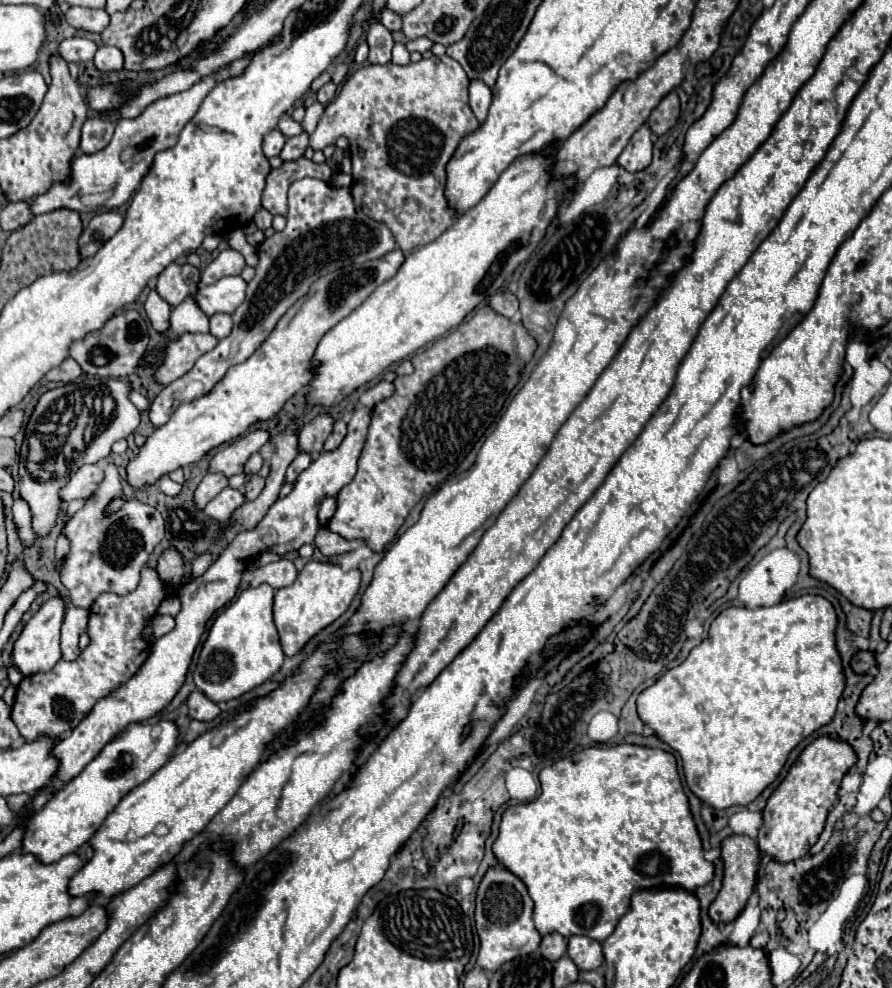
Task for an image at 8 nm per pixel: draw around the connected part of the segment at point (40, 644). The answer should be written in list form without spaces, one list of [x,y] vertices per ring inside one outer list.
[[[56,595],[56,597],[48,599],[40,607],[40,611],[26,623],[22,635],[14,643],[14,653],[12,653],[12,661],[22,671],[22,675],[50,671],[62,659],[62,655],[60,655],[60,627],[62,627],[64,615],[66,615],[66,603],[62,597]]]

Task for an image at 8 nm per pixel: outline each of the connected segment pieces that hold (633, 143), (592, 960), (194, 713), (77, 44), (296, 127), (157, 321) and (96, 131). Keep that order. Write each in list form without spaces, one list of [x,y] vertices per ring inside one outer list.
[[[642,125],[618,157],[618,165],[630,173],[644,171],[652,163],[652,131],[648,125]]]
[[[574,935],[568,939],[568,955],[578,965],[580,971],[598,969],[604,963],[602,943],[596,939],[588,939],[584,935]]]
[[[194,691],[188,697],[188,717],[196,721],[214,721],[220,715],[220,709],[216,703],[212,703],[204,693]]]
[[[72,37],[72,39],[64,39],[58,47],[58,53],[66,59],[66,61],[92,61],[94,53],[96,53],[98,45],[86,37]]]
[[[282,115],[282,117],[280,117],[278,129],[280,129],[286,137],[294,137],[294,135],[302,133],[302,125],[300,125],[298,121],[294,121],[290,115]]]
[[[156,289],[150,291],[144,309],[146,309],[146,315],[148,315],[148,319],[150,319],[150,323],[152,323],[152,327],[154,327],[156,331],[160,331],[160,333],[168,331],[172,307],[170,307],[164,299],[160,299],[160,295],[156,293]]]
[[[90,115],[82,127],[82,139],[80,139],[80,149],[84,153],[96,153],[102,151],[112,135],[114,135],[116,123],[98,115]]]

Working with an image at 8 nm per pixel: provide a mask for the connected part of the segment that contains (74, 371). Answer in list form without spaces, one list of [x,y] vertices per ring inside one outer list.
[[[68,357],[62,365],[50,369],[50,371],[46,373],[46,379],[48,379],[48,381],[56,381],[56,383],[70,383],[70,381],[74,381],[76,377],[80,377],[80,373],[82,373],[80,365],[78,365],[72,357]]]

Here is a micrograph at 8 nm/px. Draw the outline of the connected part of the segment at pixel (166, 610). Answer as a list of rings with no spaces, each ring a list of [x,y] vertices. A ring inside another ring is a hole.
[[[170,597],[170,599],[164,599],[160,609],[158,609],[158,615],[176,615],[180,611],[180,599],[178,597]]]

